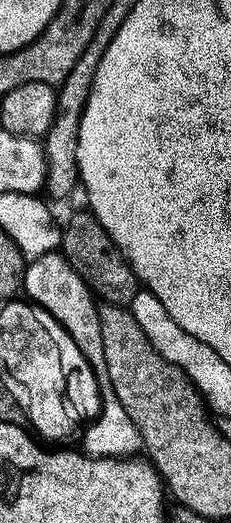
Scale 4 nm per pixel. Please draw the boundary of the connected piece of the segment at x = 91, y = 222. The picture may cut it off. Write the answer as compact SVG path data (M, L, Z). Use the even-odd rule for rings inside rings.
M91 212L76 213L63 226L64 258L78 271L80 278L87 283L88 288L104 305L131 306L137 300L142 286L136 279L136 273L120 255L119 249L110 238L106 230L97 223Z

